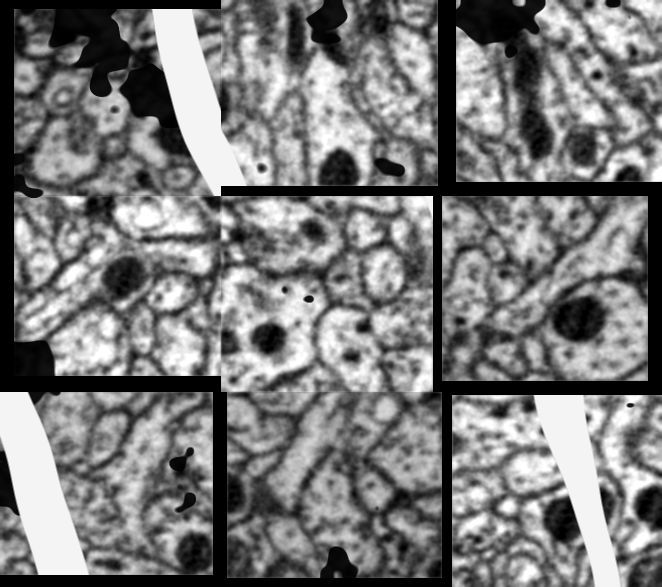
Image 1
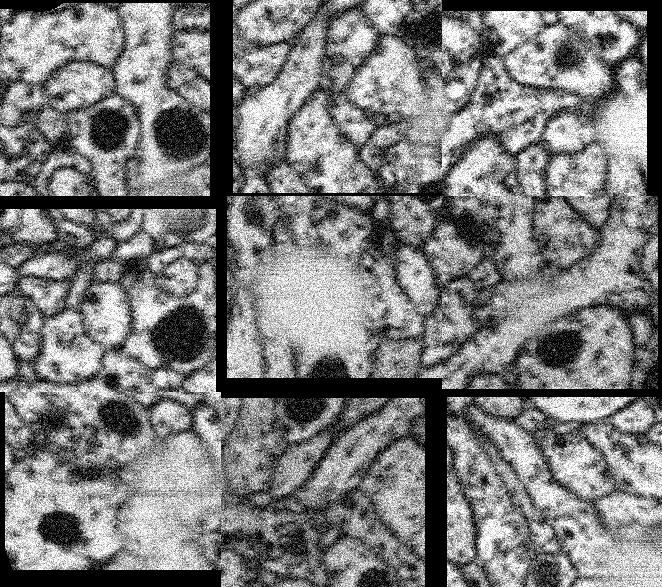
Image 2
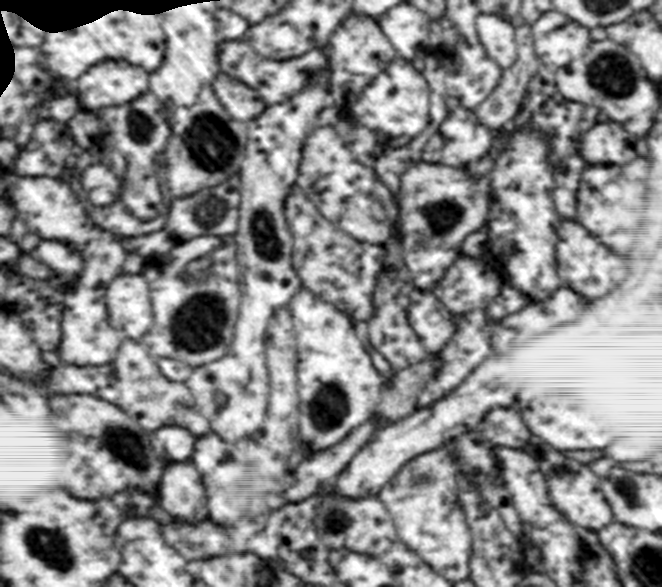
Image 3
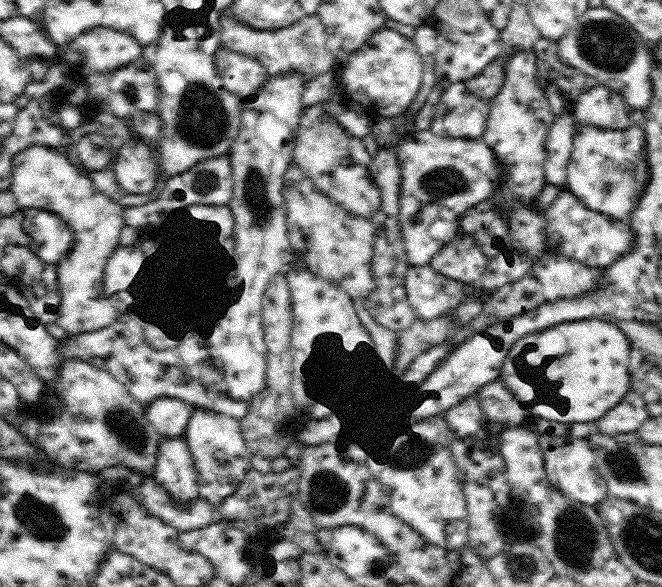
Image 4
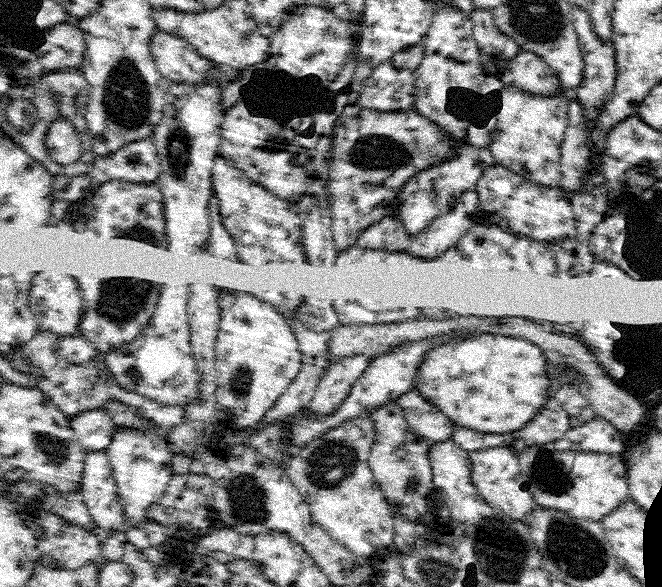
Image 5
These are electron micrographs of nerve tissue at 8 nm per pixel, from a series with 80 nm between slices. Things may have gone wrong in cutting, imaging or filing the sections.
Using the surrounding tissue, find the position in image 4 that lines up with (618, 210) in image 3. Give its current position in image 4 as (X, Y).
(612, 182)

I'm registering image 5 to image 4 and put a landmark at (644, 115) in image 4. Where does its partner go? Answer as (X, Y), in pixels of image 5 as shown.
(573, 91)

